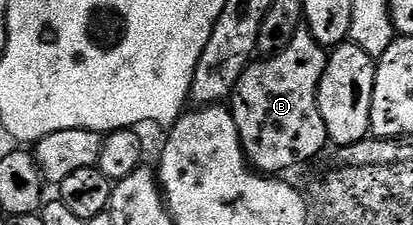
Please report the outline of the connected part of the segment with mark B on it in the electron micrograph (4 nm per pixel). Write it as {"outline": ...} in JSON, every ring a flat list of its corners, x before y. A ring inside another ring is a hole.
{"outline":[[301,28,281,53,252,61,241,76,229,99,229,109,237,124,243,155,254,169,279,176,282,170,291,170,323,154,329,139,319,111,319,81,327,56,328,51,306,28]]}

